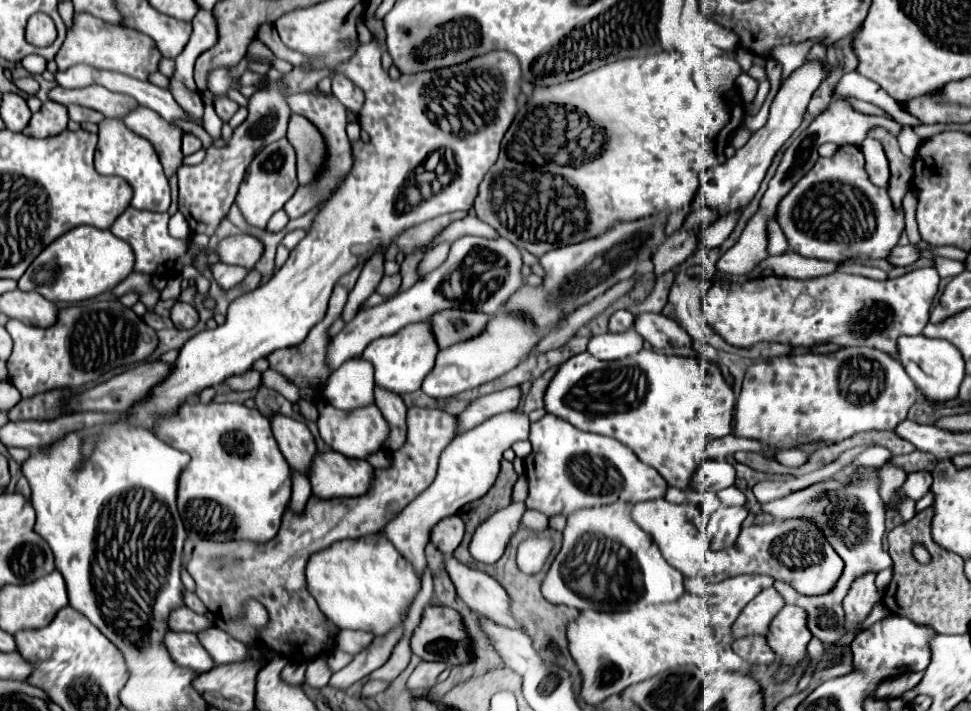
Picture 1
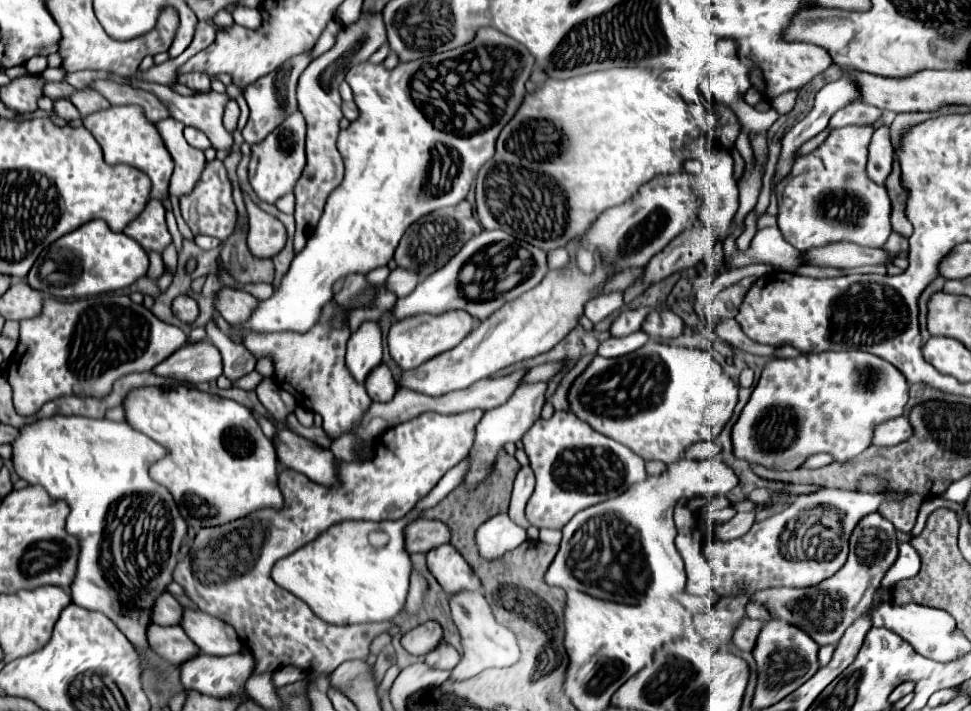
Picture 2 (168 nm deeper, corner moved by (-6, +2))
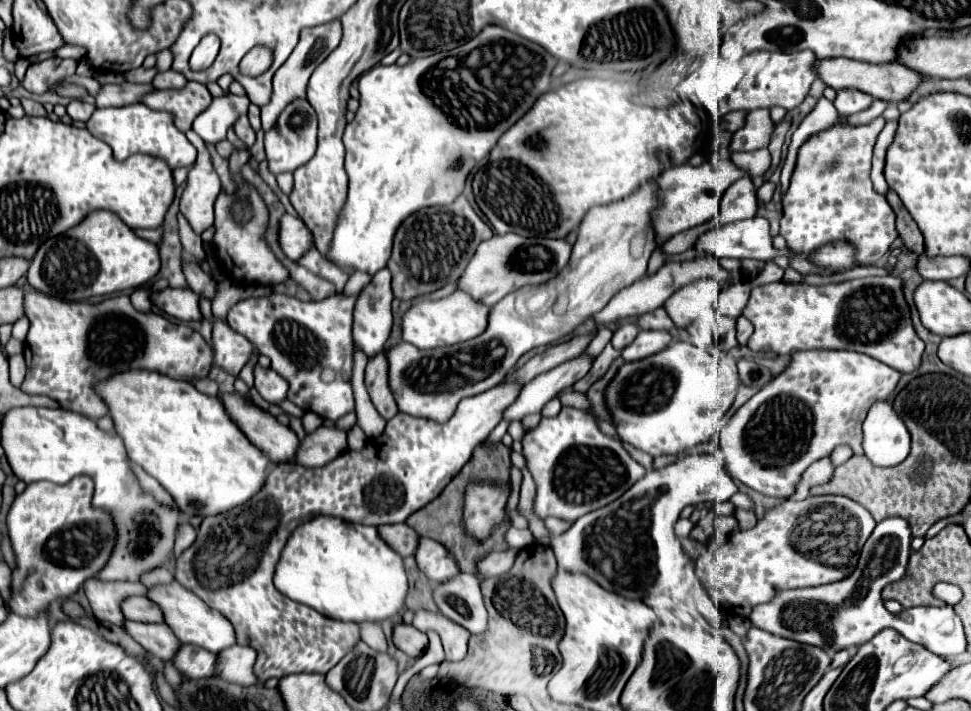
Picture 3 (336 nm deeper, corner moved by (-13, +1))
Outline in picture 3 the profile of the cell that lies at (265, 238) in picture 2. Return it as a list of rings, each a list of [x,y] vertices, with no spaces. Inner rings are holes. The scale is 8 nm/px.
[[[291,214],[281,218],[281,248],[291,260],[299,260],[313,246],[313,234],[305,224]]]

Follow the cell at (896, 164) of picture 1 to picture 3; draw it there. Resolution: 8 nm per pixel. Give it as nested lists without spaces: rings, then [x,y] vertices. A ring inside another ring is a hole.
[[[895,192],[887,194],[887,202],[893,208],[893,212],[897,214],[897,232],[899,238],[903,240],[903,244],[913,250],[915,254],[923,254],[925,252],[925,242],[923,242],[923,234],[919,230],[919,226],[915,224],[915,220],[909,216],[909,212],[905,210],[905,206],[901,204],[899,196]]]

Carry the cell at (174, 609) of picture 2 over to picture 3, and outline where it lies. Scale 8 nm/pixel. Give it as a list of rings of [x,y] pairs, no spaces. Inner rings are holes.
[[[131,596],[121,602],[121,612],[125,620],[137,622],[163,622],[163,612],[157,604],[147,600],[145,596]]]

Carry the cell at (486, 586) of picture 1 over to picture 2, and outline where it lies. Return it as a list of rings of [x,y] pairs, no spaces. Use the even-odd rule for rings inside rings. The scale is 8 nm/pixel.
[[[440,545],[426,555],[428,569],[438,579],[442,589],[450,595],[456,595],[458,591],[482,591],[482,583],[478,575],[474,575],[474,569],[462,559],[462,555],[456,551],[454,545]]]

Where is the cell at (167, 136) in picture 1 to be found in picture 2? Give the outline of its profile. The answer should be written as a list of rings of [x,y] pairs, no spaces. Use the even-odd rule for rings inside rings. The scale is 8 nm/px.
[[[162,119],[154,123],[160,137],[164,139],[164,145],[168,153],[174,159],[174,173],[170,179],[170,195],[186,195],[196,185],[202,169],[204,169],[204,153],[200,149],[194,149],[186,143],[182,131],[184,123],[178,123],[176,119]]]

